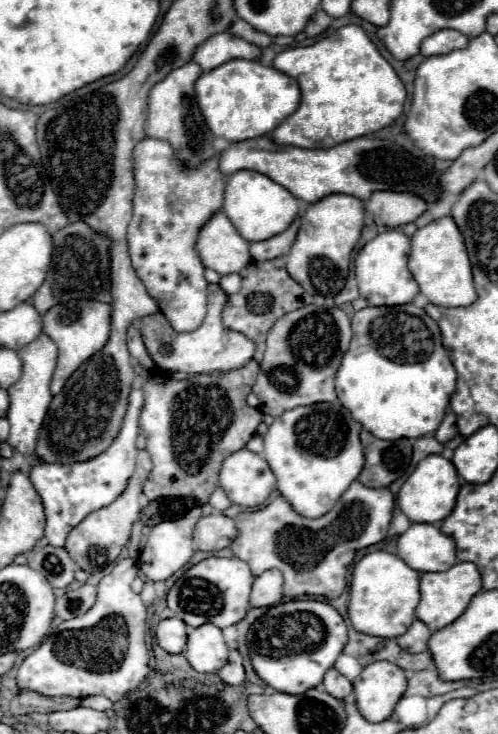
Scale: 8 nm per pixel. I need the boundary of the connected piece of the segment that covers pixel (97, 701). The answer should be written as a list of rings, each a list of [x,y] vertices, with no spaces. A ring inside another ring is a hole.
[[[85,697],[85,699],[81,699],[81,705],[97,709],[97,711],[109,711],[113,707],[111,699],[107,699],[107,697]]]

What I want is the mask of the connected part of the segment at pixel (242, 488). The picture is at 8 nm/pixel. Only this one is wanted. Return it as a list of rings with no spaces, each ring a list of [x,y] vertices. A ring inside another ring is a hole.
[[[239,449],[223,461],[219,485],[233,503],[257,507],[263,505],[275,489],[275,475],[261,455]]]

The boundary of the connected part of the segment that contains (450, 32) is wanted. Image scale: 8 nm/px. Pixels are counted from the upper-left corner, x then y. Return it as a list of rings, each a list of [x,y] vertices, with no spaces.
[[[441,29],[423,41],[423,55],[443,55],[447,51],[465,47],[469,39],[455,29]]]

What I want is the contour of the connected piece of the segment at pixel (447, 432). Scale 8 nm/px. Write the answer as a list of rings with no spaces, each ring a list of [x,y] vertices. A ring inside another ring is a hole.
[[[447,413],[445,415],[445,419],[443,419],[443,423],[439,425],[439,429],[435,431],[435,439],[437,441],[441,441],[441,443],[447,443],[447,441],[451,441],[455,435],[457,435],[457,417],[455,417],[455,413]]]

